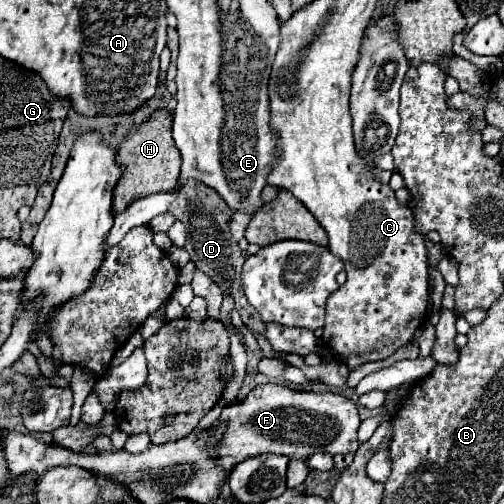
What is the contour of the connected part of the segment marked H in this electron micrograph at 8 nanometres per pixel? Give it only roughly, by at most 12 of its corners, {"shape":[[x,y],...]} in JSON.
{"shape":[[158,110],[118,150],[112,212],[178,186],[172,116]]}

